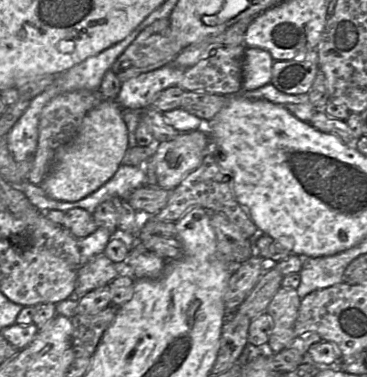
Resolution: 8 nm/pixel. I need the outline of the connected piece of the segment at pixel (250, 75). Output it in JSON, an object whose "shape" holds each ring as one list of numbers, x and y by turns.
{"shape":[[247,47,243,59,242,91,253,91,270,83,274,62,267,50]]}

